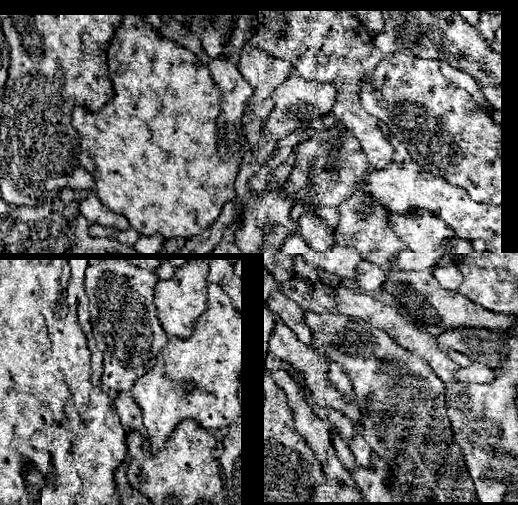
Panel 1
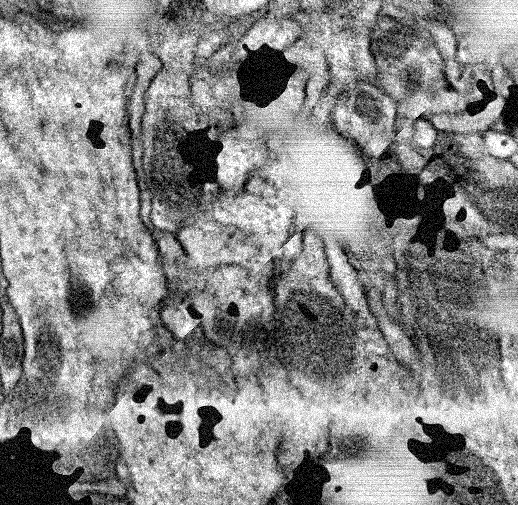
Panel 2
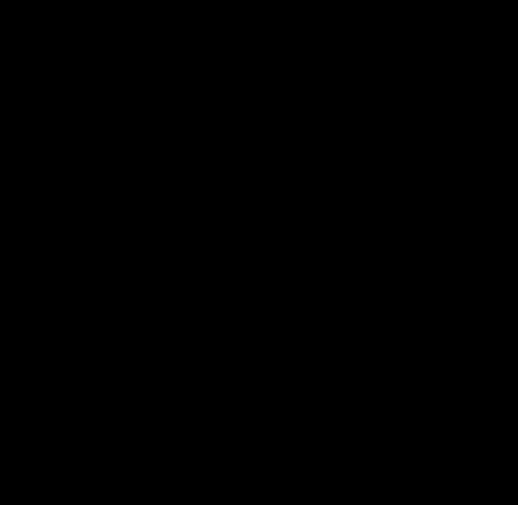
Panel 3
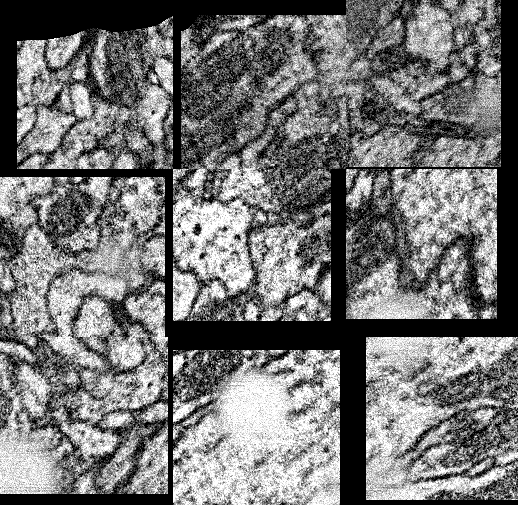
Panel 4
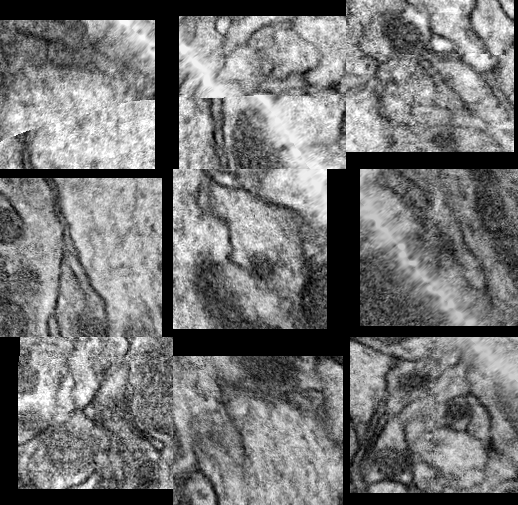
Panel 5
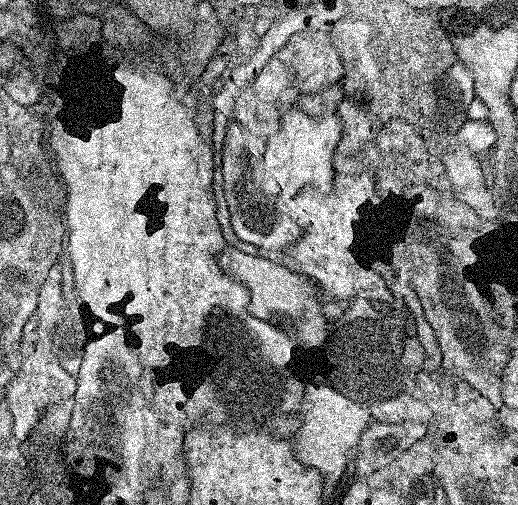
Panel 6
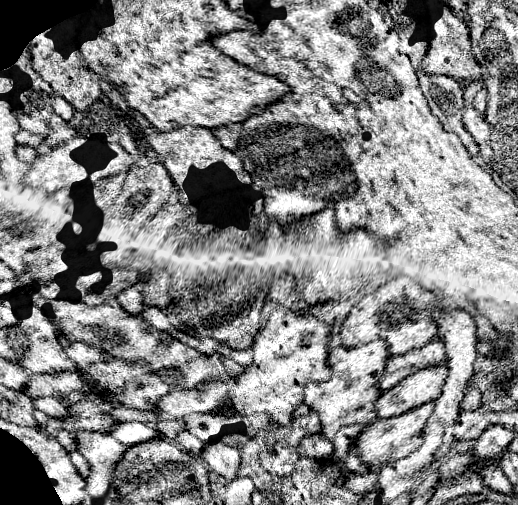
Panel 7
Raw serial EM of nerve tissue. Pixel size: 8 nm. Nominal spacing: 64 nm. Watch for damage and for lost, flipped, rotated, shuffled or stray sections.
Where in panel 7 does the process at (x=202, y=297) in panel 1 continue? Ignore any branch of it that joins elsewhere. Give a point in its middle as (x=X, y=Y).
(x=342, y=398)

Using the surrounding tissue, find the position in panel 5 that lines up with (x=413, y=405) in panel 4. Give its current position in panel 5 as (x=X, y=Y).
(x=131, y=296)

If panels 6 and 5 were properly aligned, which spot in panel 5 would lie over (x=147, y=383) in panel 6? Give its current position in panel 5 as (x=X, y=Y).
(x=178, y=364)

